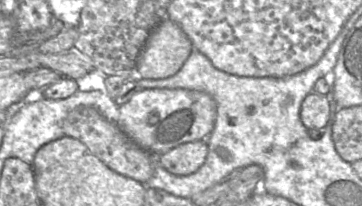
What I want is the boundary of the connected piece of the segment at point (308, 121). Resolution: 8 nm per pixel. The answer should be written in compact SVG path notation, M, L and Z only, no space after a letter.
M315 91L306 96L300 110L301 121L308 130L325 129L333 115L334 105L330 96Z

